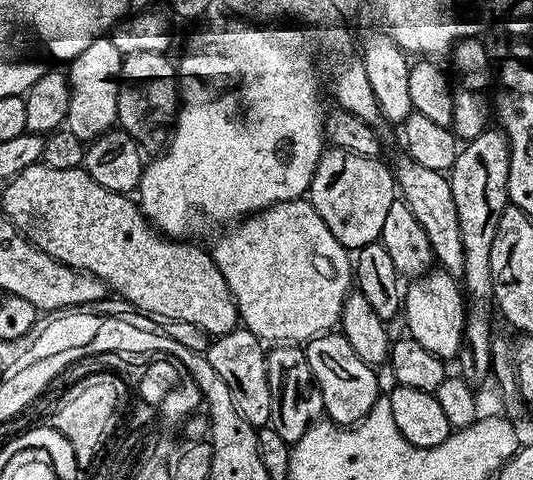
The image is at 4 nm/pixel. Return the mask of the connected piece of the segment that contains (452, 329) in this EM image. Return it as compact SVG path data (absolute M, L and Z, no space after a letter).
M441 270L417 277L404 292L404 320L409 339L420 342L424 350L432 350L447 362L453 361L462 349L462 335L466 329L466 306L463 289L455 277Z

